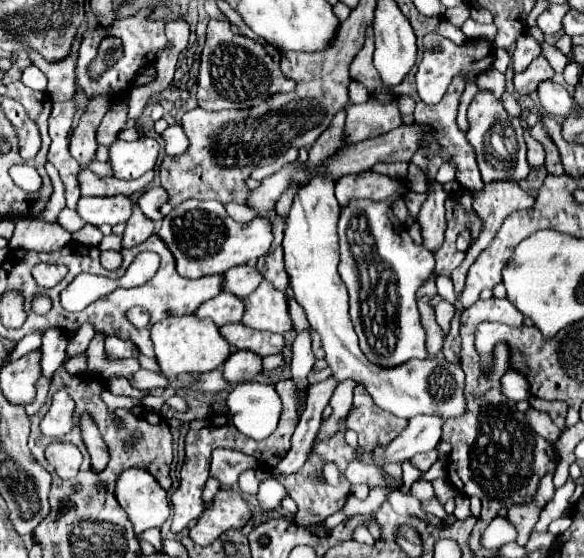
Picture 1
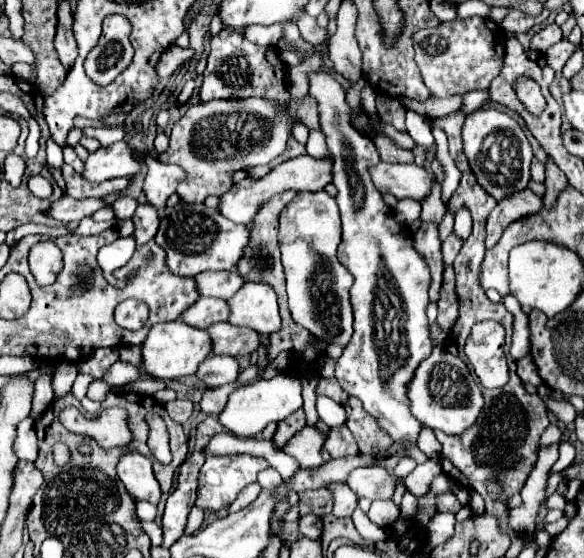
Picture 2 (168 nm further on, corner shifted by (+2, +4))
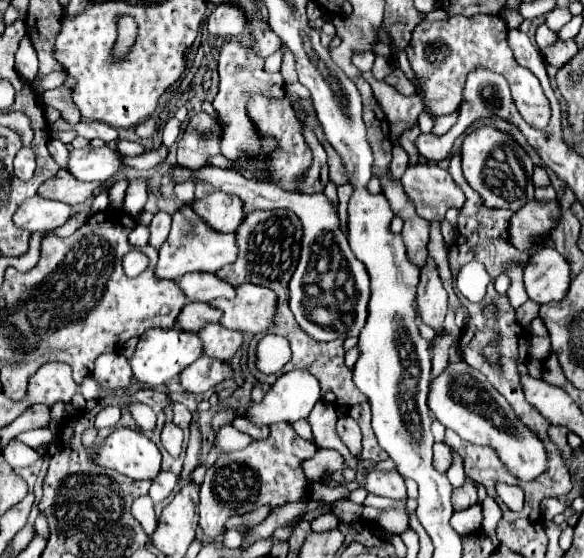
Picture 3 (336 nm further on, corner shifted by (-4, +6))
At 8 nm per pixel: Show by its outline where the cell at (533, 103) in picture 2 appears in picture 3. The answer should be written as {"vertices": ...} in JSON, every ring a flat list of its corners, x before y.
{"vertices":[[476,15,476,17,450,17,448,21,422,21,416,25,410,45,406,47,406,55,410,61,410,67,414,71,416,81,422,87,422,103,424,111,430,117,450,115,458,109,462,103,462,91,466,83,466,75,484,65,496,73,502,73,512,89,514,101,522,101,522,119,532,125,534,129,544,129,550,121,550,105,546,95,542,93,540,81,528,71,526,67,520,67,512,51,506,43,508,27,498,15]]}

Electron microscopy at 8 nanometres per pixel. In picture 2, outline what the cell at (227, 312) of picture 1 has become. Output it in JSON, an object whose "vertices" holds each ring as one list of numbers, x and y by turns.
{"vertices":[[200,297,192,307,188,307,188,311,184,311,182,321,192,327,208,329,212,323,226,321,228,315,230,315,230,311,228,311,228,303,224,299]]}

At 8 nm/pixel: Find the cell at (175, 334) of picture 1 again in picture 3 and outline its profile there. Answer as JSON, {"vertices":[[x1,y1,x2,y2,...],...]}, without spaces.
{"vertices":[[150,329,146,331,138,347,130,359,134,379,142,385,156,387,156,385,166,385,172,377,180,375,190,363,194,363,202,355,202,341,198,339,196,333,186,333,182,329]]}

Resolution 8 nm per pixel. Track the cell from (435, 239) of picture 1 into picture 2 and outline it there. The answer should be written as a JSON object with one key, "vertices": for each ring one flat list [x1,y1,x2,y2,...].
{"vertices":[[422,223,420,229,414,233,414,247,418,253,424,255,430,273,432,273,432,283,430,283,430,301,438,301,440,285,442,285,442,251,440,251,440,233,436,223]]}

